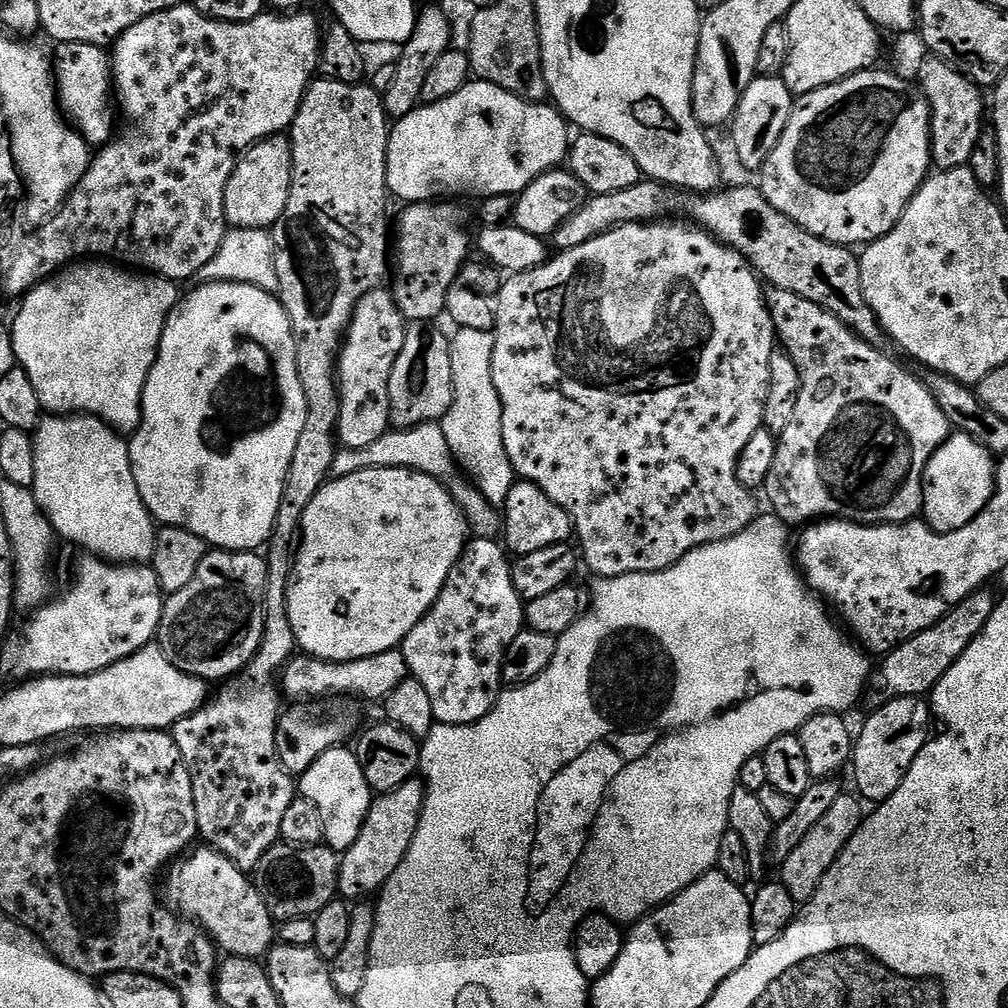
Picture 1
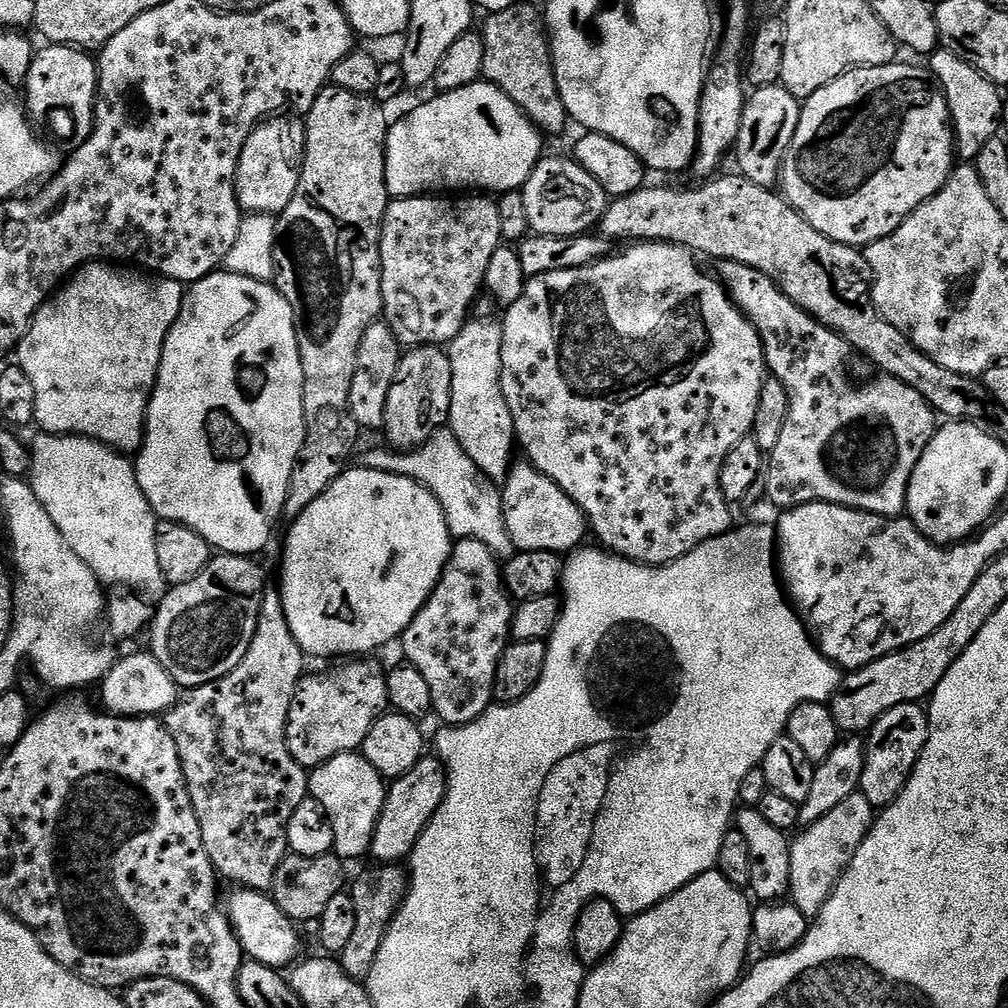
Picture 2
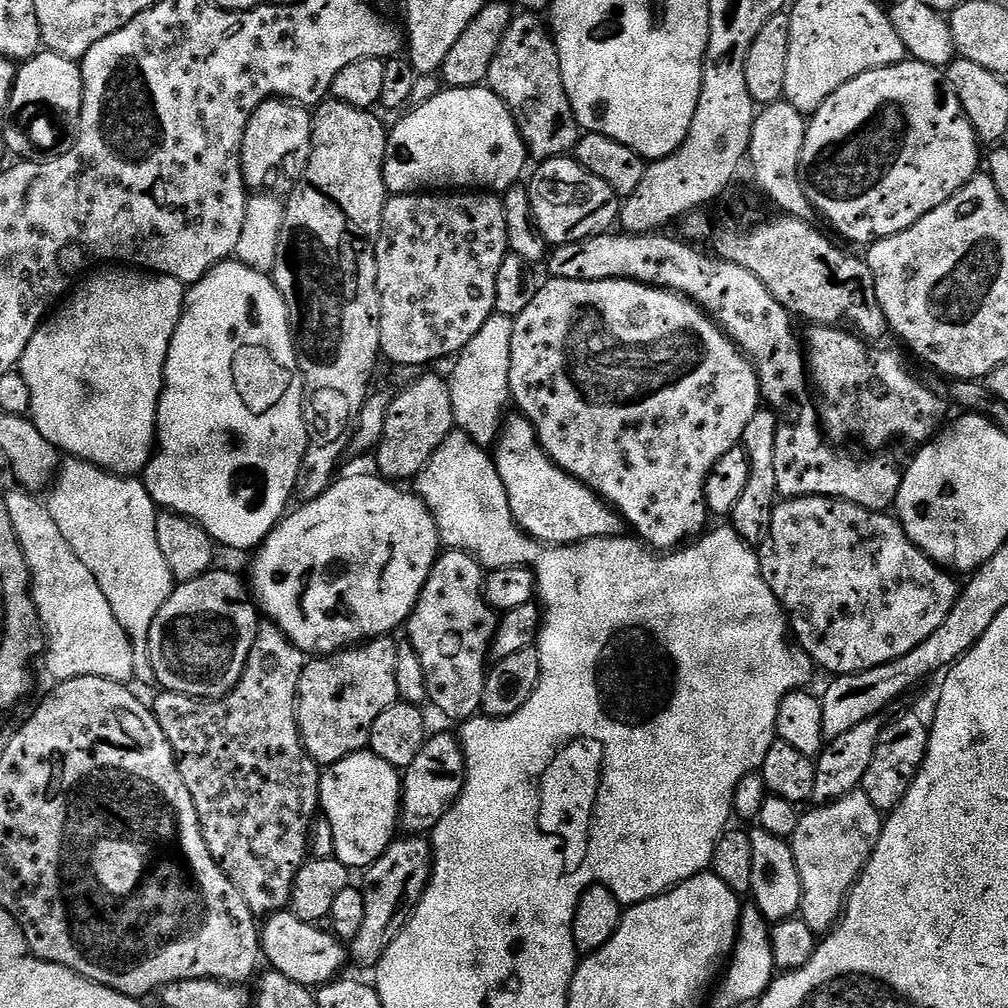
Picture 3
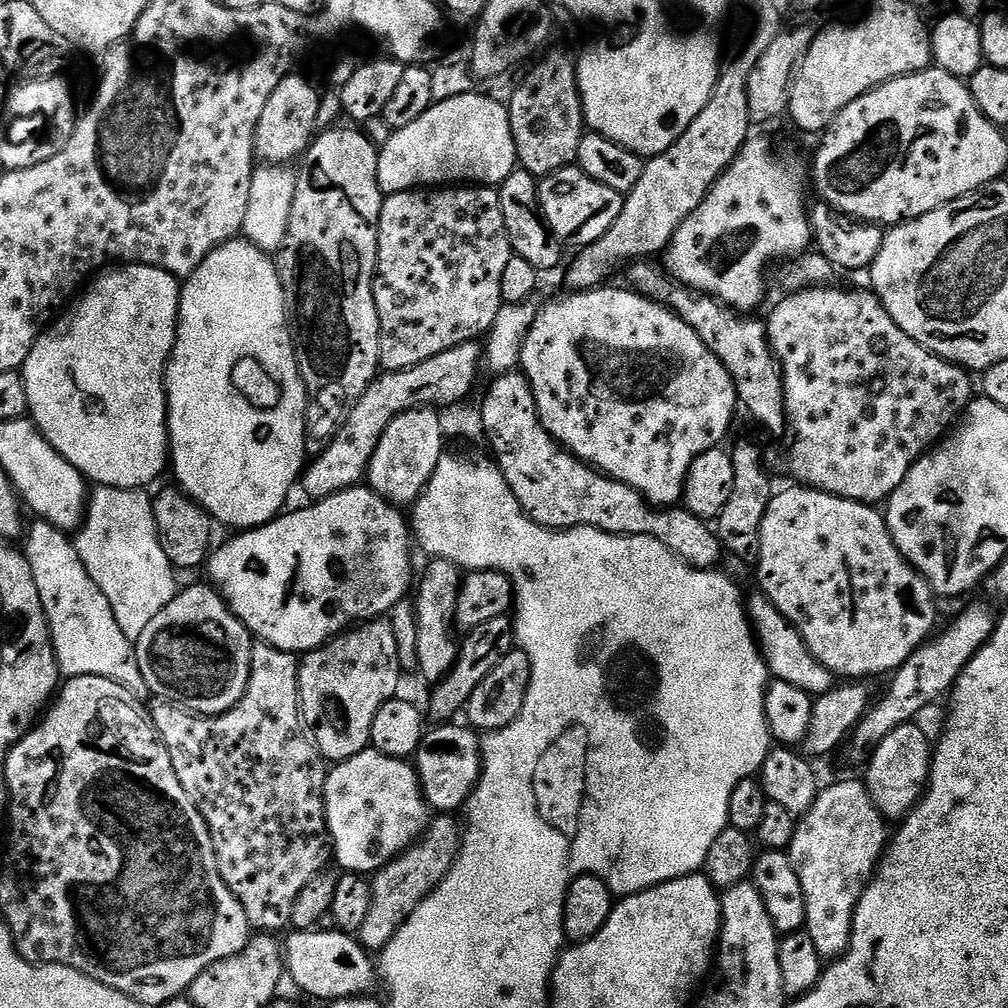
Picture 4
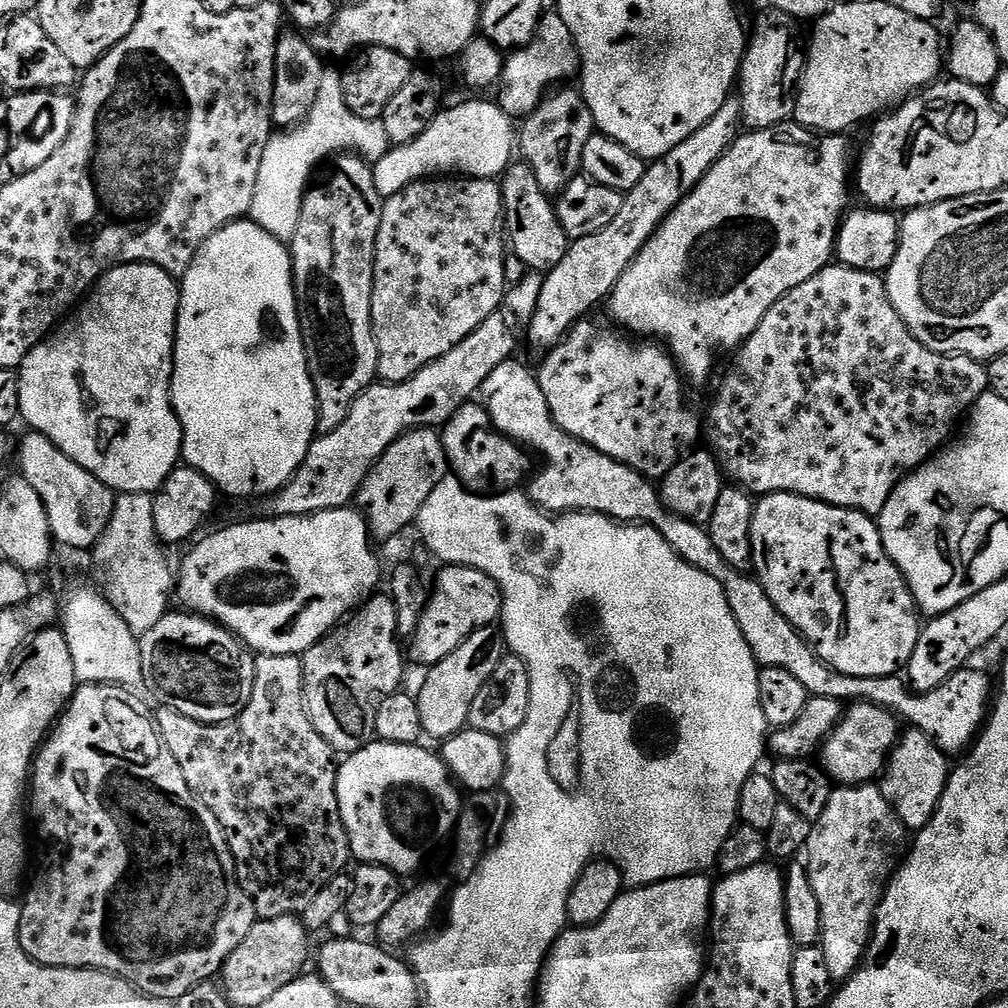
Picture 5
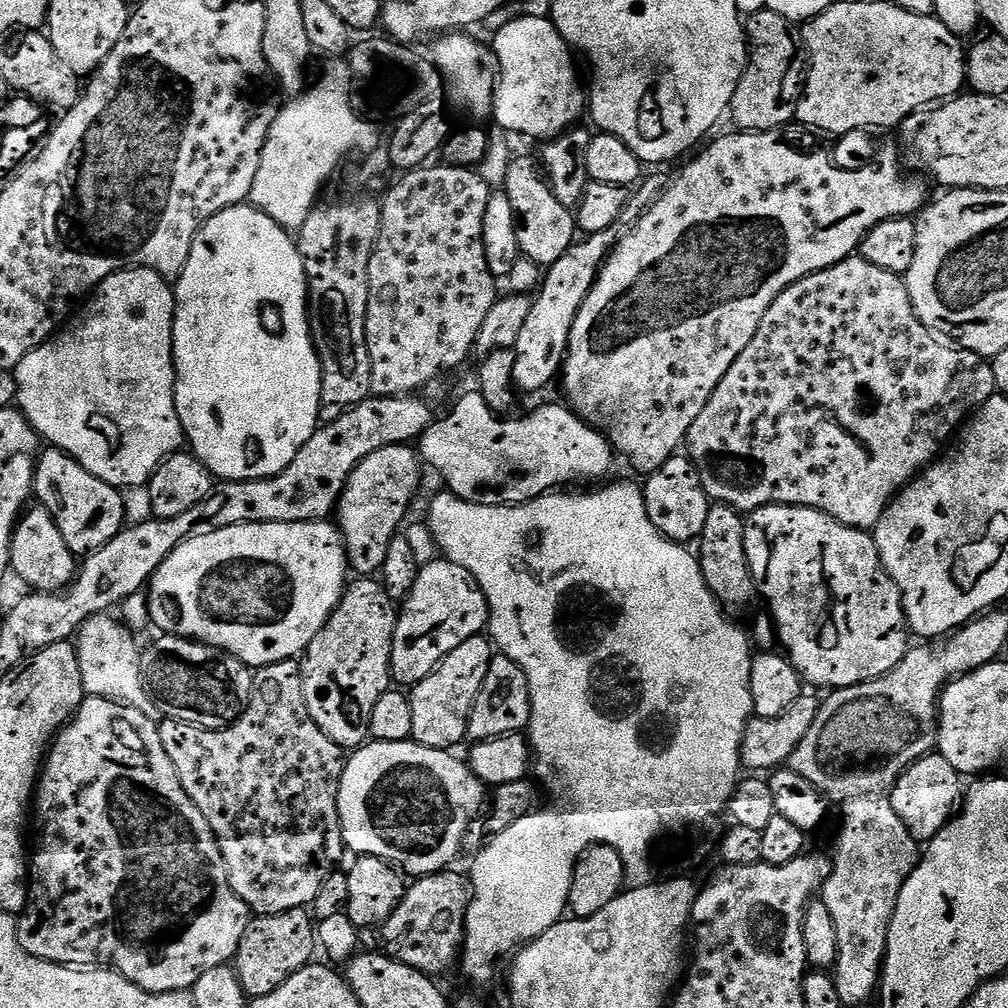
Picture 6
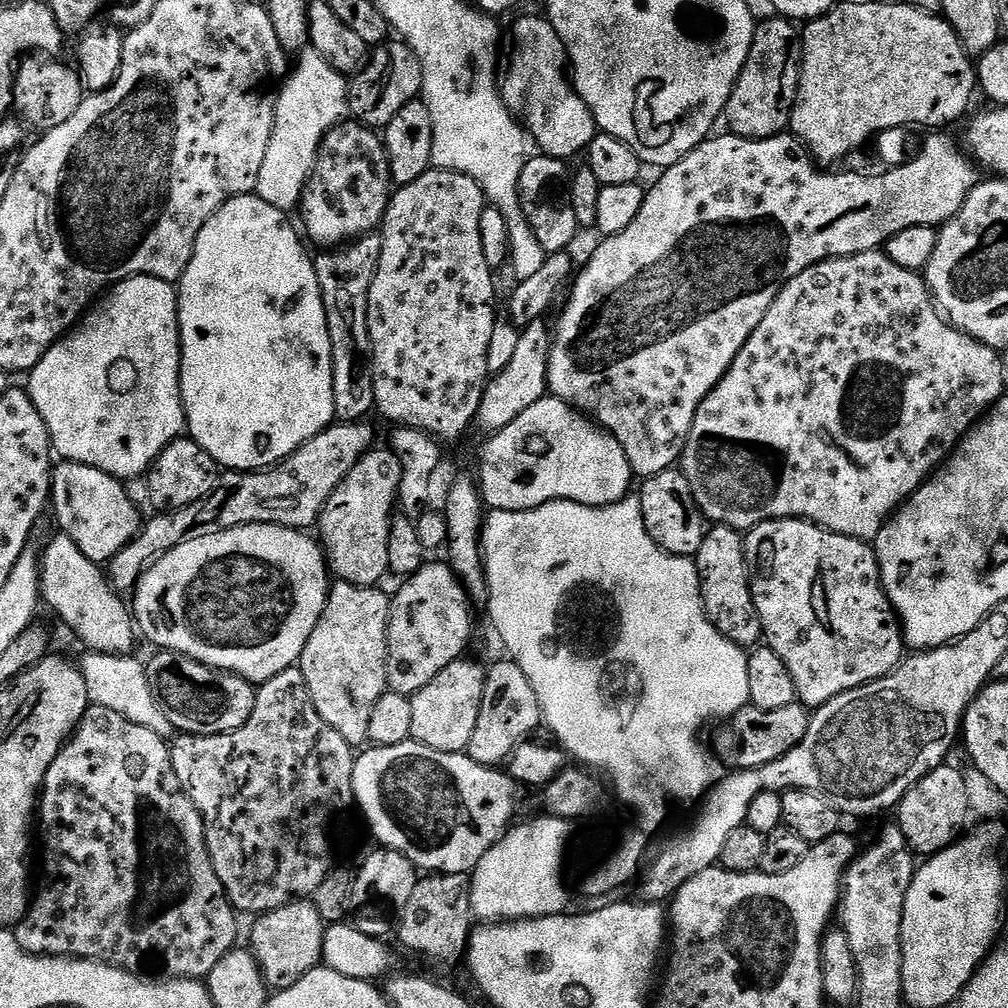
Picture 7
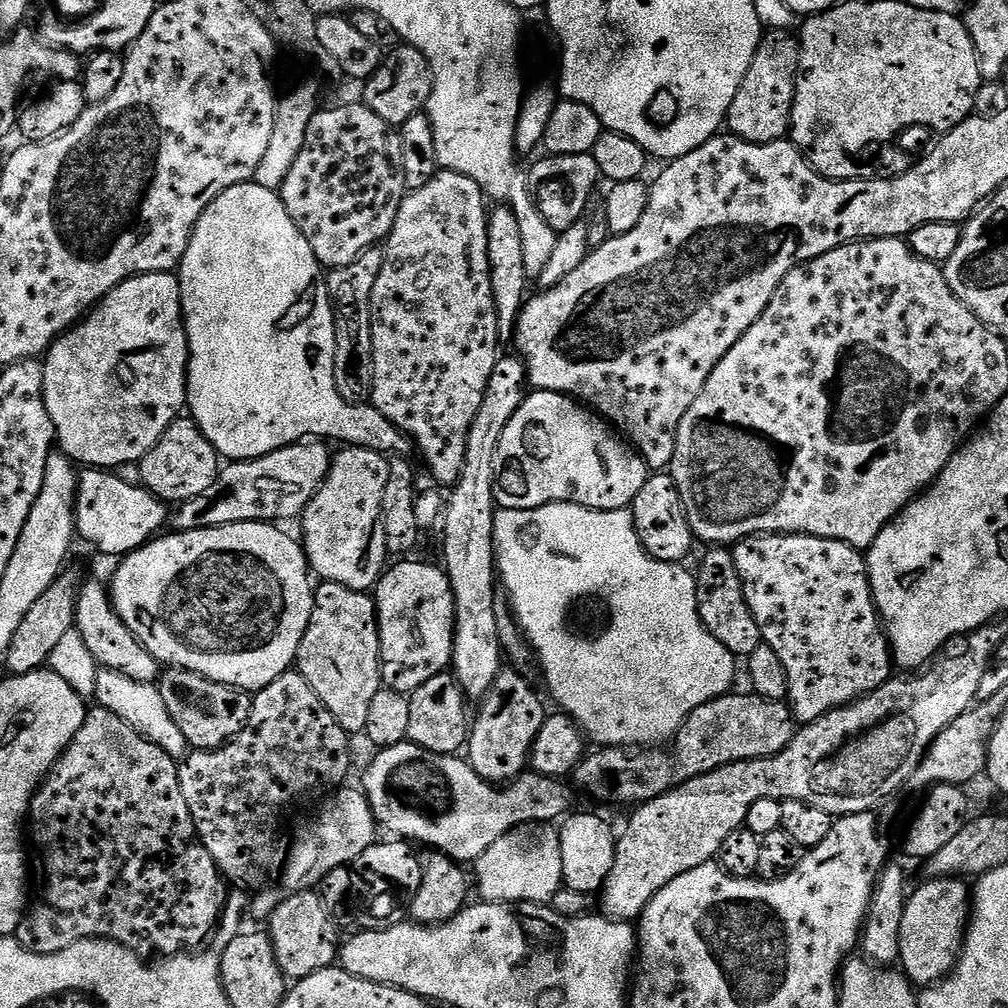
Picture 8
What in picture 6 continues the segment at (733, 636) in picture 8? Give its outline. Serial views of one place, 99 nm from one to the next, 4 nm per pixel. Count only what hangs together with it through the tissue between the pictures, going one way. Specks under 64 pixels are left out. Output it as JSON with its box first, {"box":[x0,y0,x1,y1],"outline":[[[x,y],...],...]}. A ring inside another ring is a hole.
{"box":[698,503,758,618],"outline":[[[713,503],[706,514],[706,526],[698,541],[698,559],[704,581],[725,613],[740,618],[740,615],[758,600],[756,584],[746,558],[745,517],[725,504]]]}

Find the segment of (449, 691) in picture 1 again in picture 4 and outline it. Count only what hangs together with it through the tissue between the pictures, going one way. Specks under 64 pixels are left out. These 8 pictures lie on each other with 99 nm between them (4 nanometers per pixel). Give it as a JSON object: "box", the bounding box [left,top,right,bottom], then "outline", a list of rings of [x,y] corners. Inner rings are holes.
{"box":[414,558,462,686],"outline":[[[432,558],[427,563],[428,565],[424,568],[424,577],[421,580],[419,577],[414,588],[416,621],[418,622],[418,662],[420,663],[418,672],[429,680],[429,685],[435,686],[448,677],[460,653],[458,636],[456,640],[458,635],[456,607],[460,597],[462,572],[448,560]]]}

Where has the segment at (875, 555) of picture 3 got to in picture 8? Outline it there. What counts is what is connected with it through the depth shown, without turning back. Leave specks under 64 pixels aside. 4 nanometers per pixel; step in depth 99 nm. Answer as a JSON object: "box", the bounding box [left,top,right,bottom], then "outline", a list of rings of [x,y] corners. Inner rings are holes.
{"box":[734,534,894,725],"outline":[[[769,534],[767,536],[751,536],[741,540],[739,544],[735,545],[734,555],[736,569],[744,583],[746,602],[758,622],[763,643],[768,644],[774,650],[774,654],[778,654],[778,658],[782,658],[782,666],[786,666],[786,678],[788,679],[787,703],[792,709],[792,715],[795,716],[797,725],[812,724],[818,718],[826,715],[827,712],[833,712],[835,708],[853,704],[860,697],[868,695],[876,688],[880,688],[893,675],[894,661],[890,645],[882,627],[882,621],[876,611],[876,603],[872,597],[872,587],[868,581],[868,561],[861,549],[851,548],[846,542],[827,540],[817,536]]]}

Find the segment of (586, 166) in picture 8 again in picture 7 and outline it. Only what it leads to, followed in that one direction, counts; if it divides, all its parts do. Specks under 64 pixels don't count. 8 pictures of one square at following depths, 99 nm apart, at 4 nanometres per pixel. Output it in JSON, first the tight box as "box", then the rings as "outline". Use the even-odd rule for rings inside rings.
{"box":[518,154,582,254],"outline":[[[536,154],[533,160],[532,157],[525,159],[522,178],[518,182],[524,217],[530,230],[534,232],[534,238],[538,238],[538,246],[542,246],[545,254],[568,252],[571,244],[576,240],[576,235],[581,235],[582,232],[578,218],[574,218],[574,206],[568,193],[570,187],[570,168],[568,167],[569,165],[565,161],[555,160],[553,156]]]}

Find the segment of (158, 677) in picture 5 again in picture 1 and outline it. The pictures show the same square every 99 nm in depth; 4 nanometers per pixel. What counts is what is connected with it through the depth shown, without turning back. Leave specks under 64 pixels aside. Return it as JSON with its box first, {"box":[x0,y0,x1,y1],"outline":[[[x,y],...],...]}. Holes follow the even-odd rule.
{"box":[158,551,267,682],"outline":[[[209,551],[202,558],[202,566],[198,566],[194,578],[186,585],[186,590],[171,593],[164,601],[158,643],[166,658],[170,658],[178,670],[209,682],[224,682],[243,672],[262,642],[267,569],[267,559],[256,552]]]}

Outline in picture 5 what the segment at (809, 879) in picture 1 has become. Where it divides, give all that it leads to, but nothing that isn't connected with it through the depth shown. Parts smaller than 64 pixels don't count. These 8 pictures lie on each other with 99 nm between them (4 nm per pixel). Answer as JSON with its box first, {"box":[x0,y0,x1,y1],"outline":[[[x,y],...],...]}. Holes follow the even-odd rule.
{"box":[806,782,905,982],"outline":[[[872,782],[833,787],[826,810],[813,823],[806,867],[810,886],[814,886],[818,898],[818,910],[822,910],[818,946],[826,954],[826,966],[833,982],[851,978],[864,960],[868,943],[872,941],[876,911],[905,847],[904,835],[903,822]]]}

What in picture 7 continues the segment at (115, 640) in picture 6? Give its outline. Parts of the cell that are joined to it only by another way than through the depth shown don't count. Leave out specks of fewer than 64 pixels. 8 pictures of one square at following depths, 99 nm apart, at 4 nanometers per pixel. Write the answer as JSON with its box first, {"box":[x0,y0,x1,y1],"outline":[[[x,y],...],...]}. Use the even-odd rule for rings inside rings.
{"box":[79,654,173,738],"outline":[[[88,654],[85,657],[79,669],[86,678],[86,690],[92,704],[114,710],[114,714],[122,714],[122,718],[130,718],[130,722],[138,722],[138,726],[146,726],[146,730],[154,730],[154,734],[159,736],[168,738],[173,735],[170,718],[166,718],[164,707],[156,701],[156,695],[150,690],[148,669],[143,663],[132,660],[131,655]]]}

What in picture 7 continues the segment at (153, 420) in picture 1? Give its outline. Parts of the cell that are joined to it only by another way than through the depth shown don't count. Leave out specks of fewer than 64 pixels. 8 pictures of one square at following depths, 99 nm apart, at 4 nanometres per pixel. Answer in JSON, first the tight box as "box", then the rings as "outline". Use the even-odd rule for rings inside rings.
{"box":[178,194,336,472],"outline":[[[249,194],[246,196],[235,196],[234,199],[226,201],[217,212],[215,212],[206,222],[206,226],[202,226],[202,230],[198,234],[196,244],[192,248],[192,257],[190,258],[190,266],[186,266],[184,277],[178,282],[178,299],[180,301],[180,397],[184,403],[184,419],[186,421],[186,432],[191,439],[198,442],[198,446],[202,446],[202,450],[206,450],[206,454],[210,454],[210,458],[214,458],[217,465],[221,469],[231,470],[234,472],[259,472],[261,468],[271,468],[274,464],[279,464],[281,460],[285,460],[290,454],[294,454],[304,445],[307,440],[314,438],[322,430],[326,430],[336,420],[336,411],[334,410],[334,378],[332,377],[332,347],[330,346],[330,330],[326,326],[326,310],[322,302],[322,294],[318,286],[318,274],[313,257],[308,257],[308,252],[304,249],[305,241],[302,239],[301,233],[292,229],[292,224],[288,221],[289,217],[280,209],[270,206],[270,202],[266,202],[260,196]]]}

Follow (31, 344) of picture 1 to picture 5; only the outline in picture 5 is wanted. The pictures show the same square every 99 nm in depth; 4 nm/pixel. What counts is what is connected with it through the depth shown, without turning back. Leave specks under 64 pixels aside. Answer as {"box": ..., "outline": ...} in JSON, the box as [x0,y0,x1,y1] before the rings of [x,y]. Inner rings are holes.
{"box":[18,264,184,494],"outline":[[[117,264],[96,281],[71,318],[65,319],[51,335],[41,340],[37,348],[30,350],[30,354],[18,369],[19,415],[29,424],[27,427],[33,432],[41,432],[51,444],[58,446],[58,450],[62,450],[62,454],[66,454],[66,458],[78,462],[78,466],[94,474],[94,478],[102,481],[106,487],[112,489],[113,493],[146,492],[154,494],[162,486],[162,482],[166,482],[169,474],[181,463],[184,439],[182,438],[182,426],[178,422],[176,411],[172,409],[171,394],[172,359],[176,349],[176,315],[179,305],[180,285],[177,277],[171,276],[169,272],[153,264]]]}

